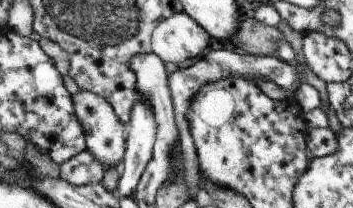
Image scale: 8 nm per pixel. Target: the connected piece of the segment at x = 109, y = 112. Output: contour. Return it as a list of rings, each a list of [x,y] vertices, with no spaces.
[[[87,91],[77,92],[72,98],[75,115],[81,124],[81,128],[83,128],[83,134],[85,134],[86,149],[91,152],[91,156],[95,160],[99,160],[103,164],[105,170],[109,170],[111,166],[113,168],[121,167],[127,133],[124,124],[120,122],[109,102],[101,96],[97,96],[97,94]]]

